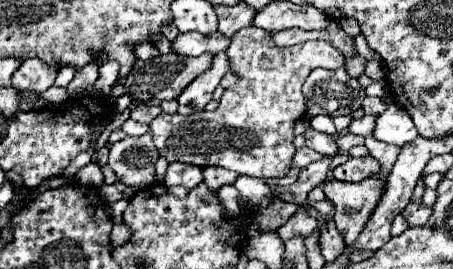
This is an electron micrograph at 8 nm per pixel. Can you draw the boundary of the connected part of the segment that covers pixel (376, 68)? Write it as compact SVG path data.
M368 61L364 73L366 73L370 79L374 79L374 81L380 81L380 79L386 77L386 69L384 69L384 65L382 65L380 61Z

